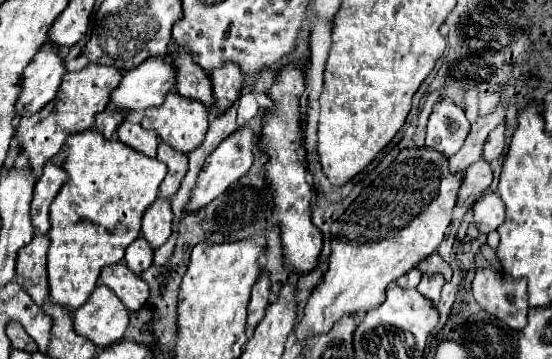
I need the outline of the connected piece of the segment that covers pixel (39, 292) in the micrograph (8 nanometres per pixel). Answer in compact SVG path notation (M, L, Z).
M36 234L32 242L18 252L16 258L16 280L38 306L48 298L48 274L46 274L48 244L50 240L46 234Z

